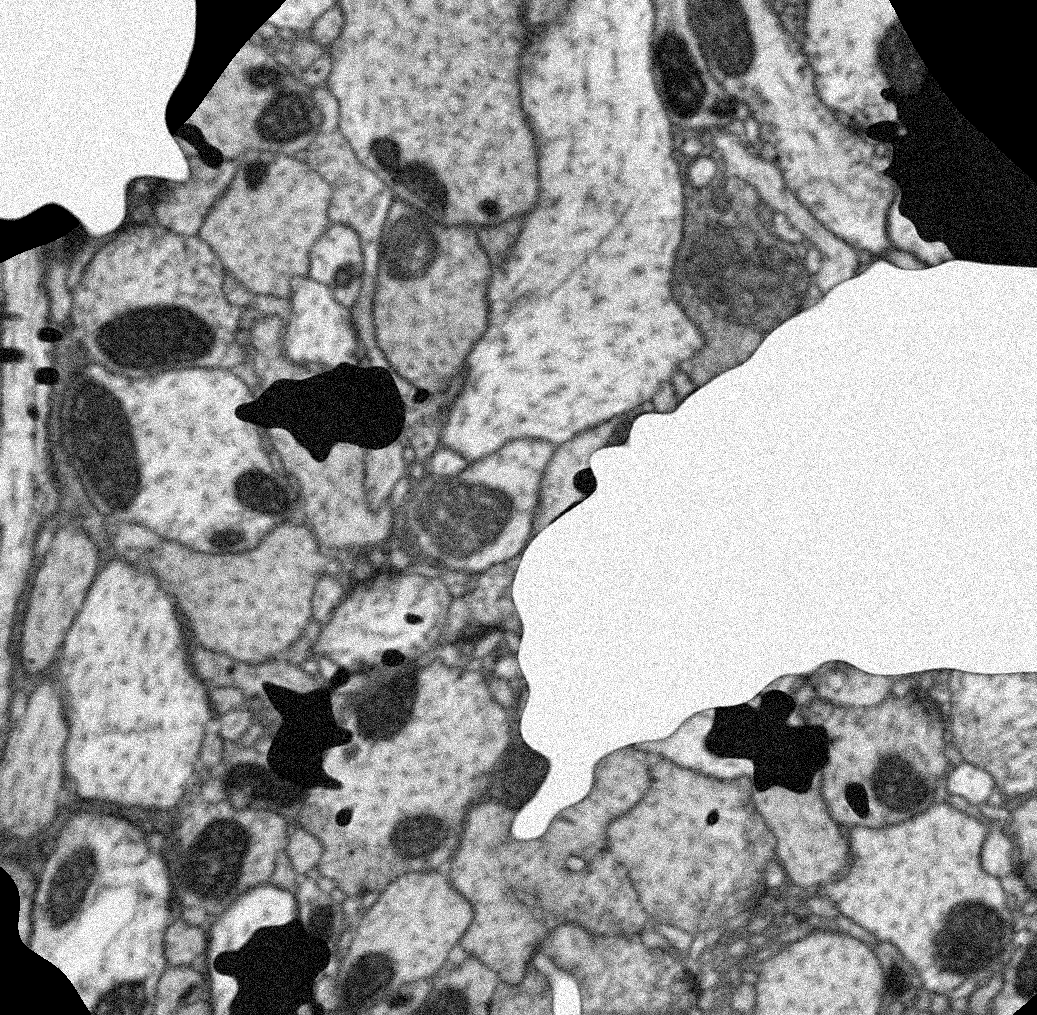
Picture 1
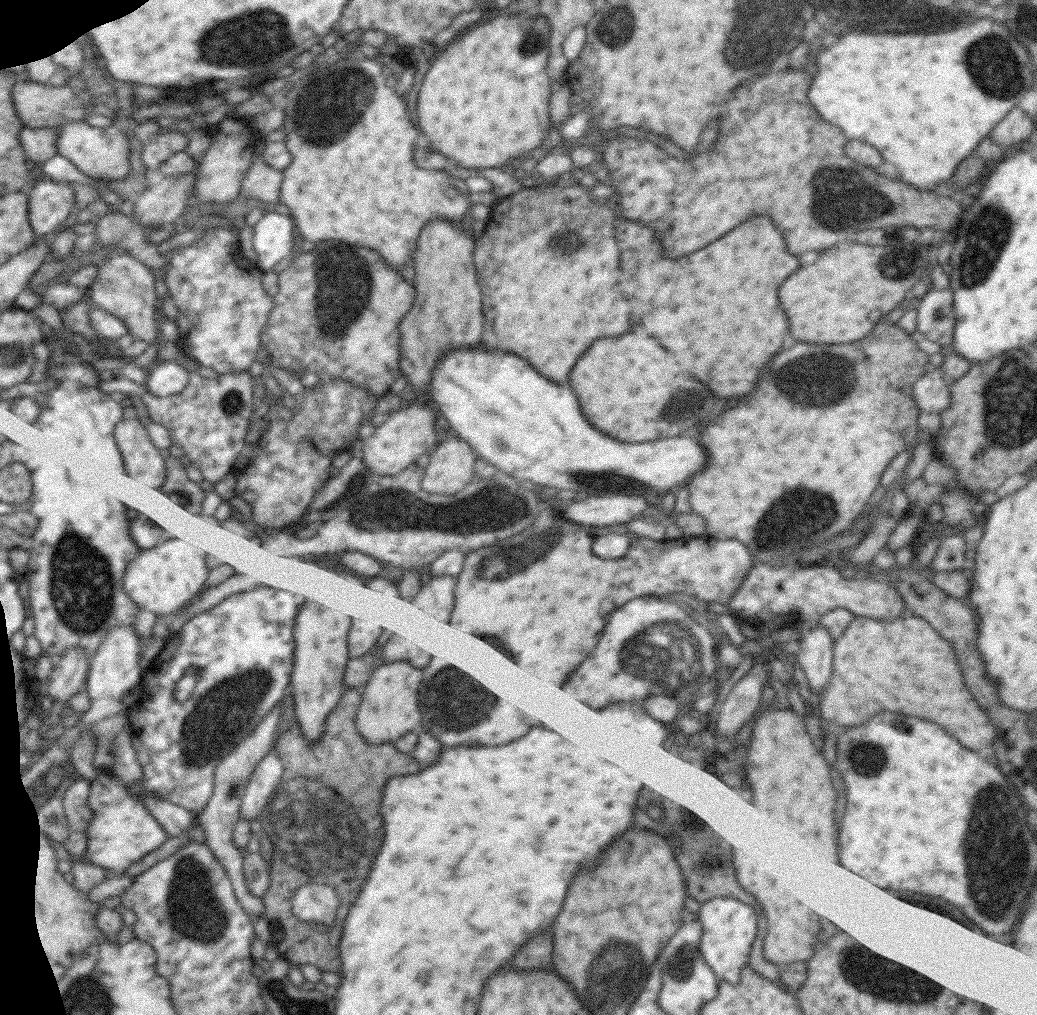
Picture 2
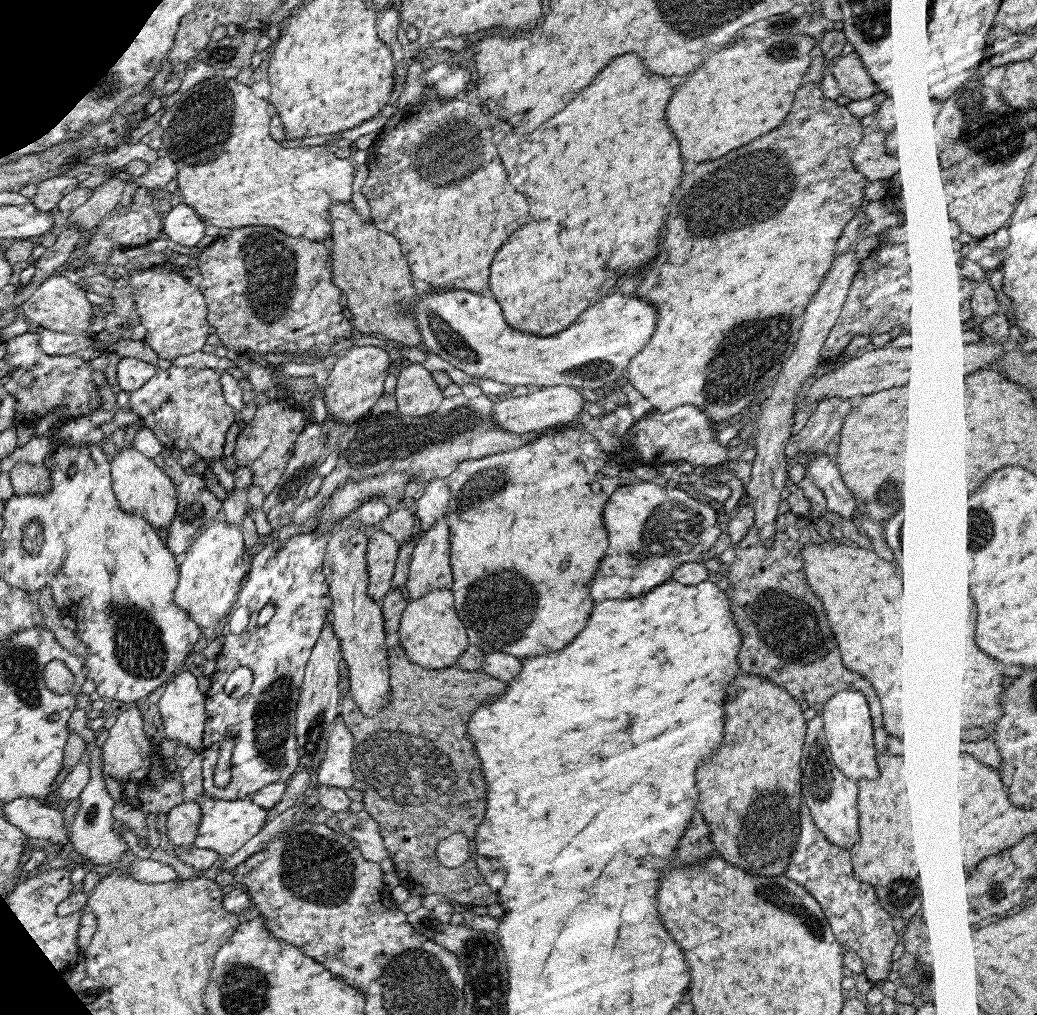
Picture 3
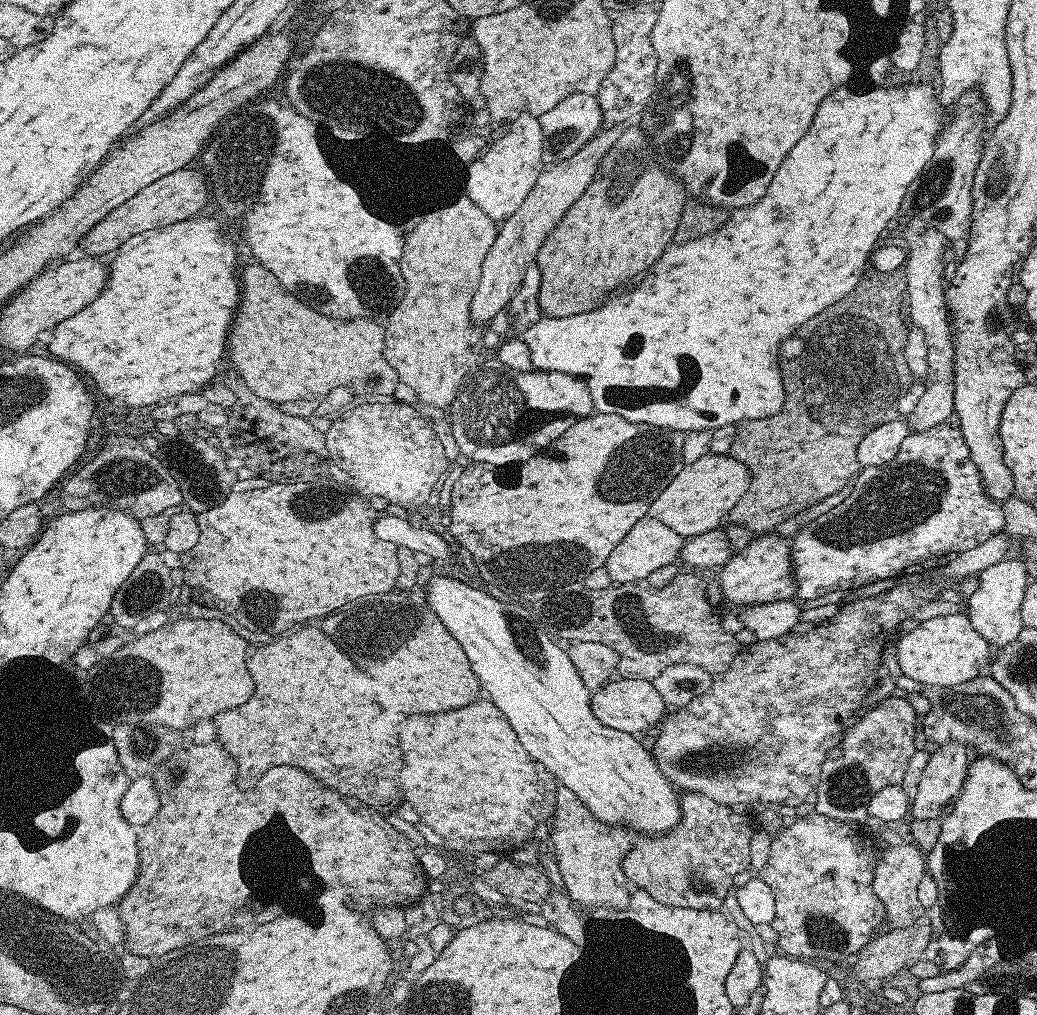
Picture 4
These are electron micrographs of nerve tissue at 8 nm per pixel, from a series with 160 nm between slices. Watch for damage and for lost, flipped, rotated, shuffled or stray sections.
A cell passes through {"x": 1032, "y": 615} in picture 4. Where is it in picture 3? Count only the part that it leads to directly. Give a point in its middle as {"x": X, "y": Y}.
{"x": 129, "y": 756}

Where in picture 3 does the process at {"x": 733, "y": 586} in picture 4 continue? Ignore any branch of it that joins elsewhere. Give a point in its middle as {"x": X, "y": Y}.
{"x": 357, "y": 622}

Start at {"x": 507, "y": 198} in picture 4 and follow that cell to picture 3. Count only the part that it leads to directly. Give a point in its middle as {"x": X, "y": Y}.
{"x": 845, "y": 721}

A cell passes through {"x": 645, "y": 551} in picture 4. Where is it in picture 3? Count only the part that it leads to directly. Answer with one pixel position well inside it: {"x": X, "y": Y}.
{"x": 430, "y": 568}

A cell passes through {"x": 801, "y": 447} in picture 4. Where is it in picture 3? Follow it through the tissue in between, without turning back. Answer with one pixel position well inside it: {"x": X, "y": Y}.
{"x": 412, "y": 754}

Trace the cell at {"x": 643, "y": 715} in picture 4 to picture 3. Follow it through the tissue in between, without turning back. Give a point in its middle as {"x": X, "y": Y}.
{"x": 357, "y": 380}

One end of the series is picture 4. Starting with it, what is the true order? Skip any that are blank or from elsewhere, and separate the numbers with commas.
4, 1, 2, 3

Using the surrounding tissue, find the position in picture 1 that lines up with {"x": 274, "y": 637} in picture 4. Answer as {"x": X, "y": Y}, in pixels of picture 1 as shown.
{"x": 457, "y": 856}

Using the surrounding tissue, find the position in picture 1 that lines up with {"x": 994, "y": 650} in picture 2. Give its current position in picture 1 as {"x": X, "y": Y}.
{"x": 151, "y": 643}

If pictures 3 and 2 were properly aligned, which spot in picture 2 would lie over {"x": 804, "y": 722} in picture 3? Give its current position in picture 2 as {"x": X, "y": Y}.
{"x": 688, "y": 916}

